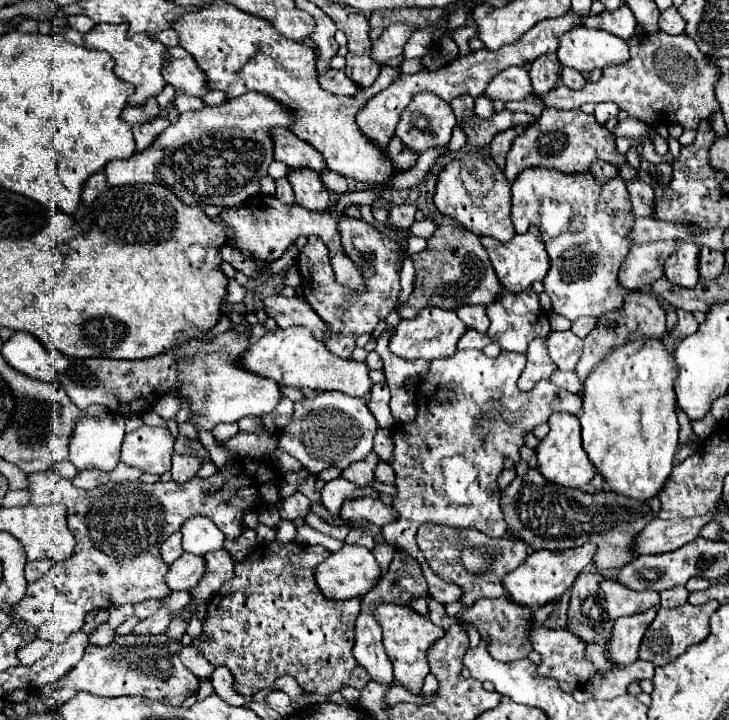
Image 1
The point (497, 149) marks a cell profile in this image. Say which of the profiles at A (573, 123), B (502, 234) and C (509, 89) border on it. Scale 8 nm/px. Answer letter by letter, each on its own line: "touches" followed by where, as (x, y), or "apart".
A: touches (511, 145)
B: touches (494, 162)
C: apart

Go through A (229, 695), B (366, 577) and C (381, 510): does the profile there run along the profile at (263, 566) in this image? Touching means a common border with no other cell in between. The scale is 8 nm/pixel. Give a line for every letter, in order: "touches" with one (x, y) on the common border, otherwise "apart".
A: touches (234, 679)
B: touches (322, 592)
C: apart

